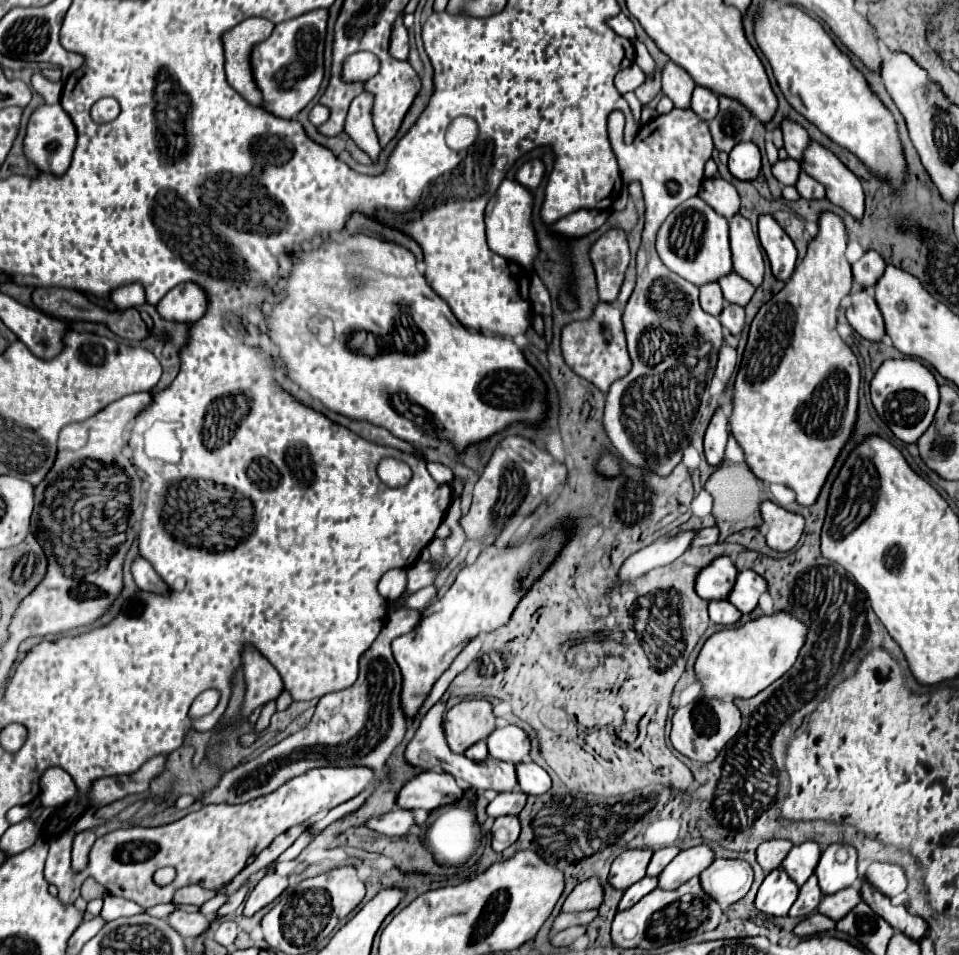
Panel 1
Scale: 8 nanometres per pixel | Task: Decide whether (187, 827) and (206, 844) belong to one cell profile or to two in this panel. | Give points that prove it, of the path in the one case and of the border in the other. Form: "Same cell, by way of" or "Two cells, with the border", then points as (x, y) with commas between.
Same cell, by way of (197, 835)

